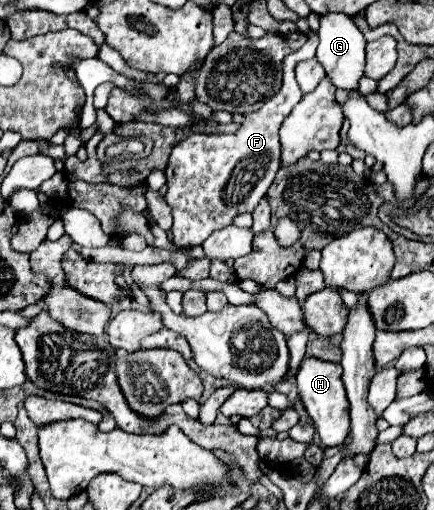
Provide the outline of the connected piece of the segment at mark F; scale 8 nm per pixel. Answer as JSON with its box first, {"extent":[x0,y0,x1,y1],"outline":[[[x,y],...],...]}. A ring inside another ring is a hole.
{"extent":[165,34,317,248],"outline":[[[309,34],[305,46],[283,60],[283,86],[279,94],[265,102],[257,112],[245,114],[237,132],[189,134],[173,148],[165,170],[169,186],[165,200],[173,208],[171,236],[177,248],[203,244],[211,232],[229,226],[237,214],[253,212],[259,200],[267,194],[279,170],[279,126],[303,96],[293,70],[297,62],[313,58],[315,50],[317,34]]]}

